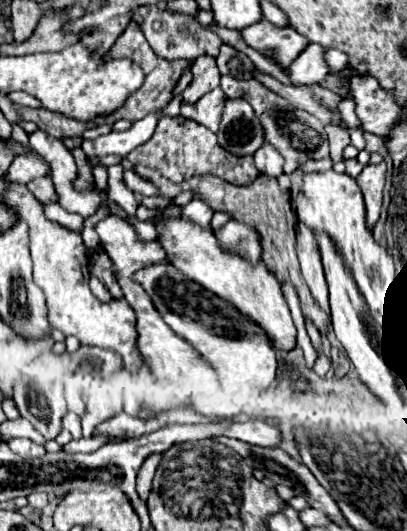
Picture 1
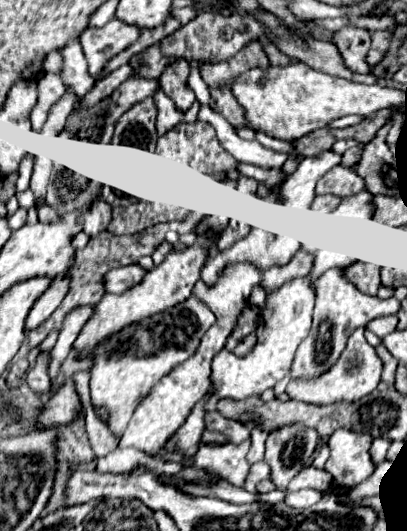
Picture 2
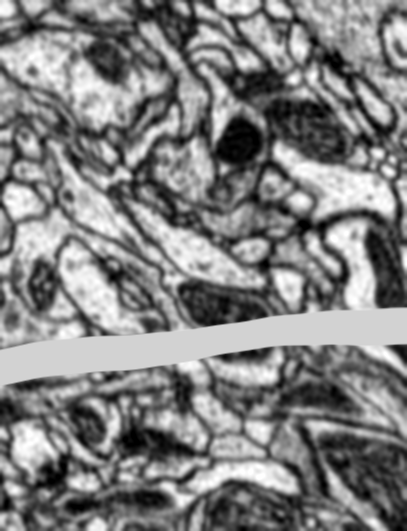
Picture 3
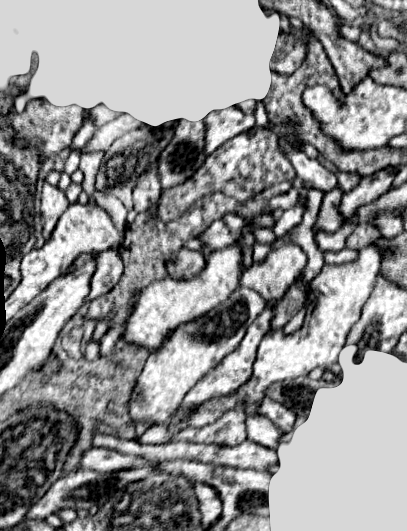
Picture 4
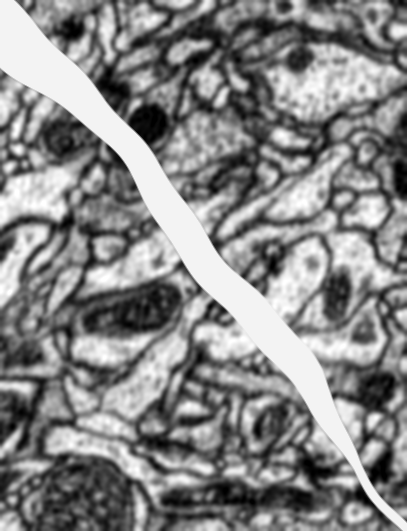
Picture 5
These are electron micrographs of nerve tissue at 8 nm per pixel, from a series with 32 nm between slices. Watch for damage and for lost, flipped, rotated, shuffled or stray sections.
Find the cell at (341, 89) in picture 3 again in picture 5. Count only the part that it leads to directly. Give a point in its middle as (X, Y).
(80, 47)

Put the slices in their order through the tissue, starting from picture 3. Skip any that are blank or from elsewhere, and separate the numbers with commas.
3, 5, 2, 1, 4

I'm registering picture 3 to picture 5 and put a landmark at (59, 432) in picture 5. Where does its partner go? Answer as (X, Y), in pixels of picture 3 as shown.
(286, 468)

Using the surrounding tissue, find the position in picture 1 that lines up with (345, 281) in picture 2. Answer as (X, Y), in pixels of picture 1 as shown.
(5, 229)

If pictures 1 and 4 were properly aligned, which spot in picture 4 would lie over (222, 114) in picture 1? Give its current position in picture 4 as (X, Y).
(207, 132)

